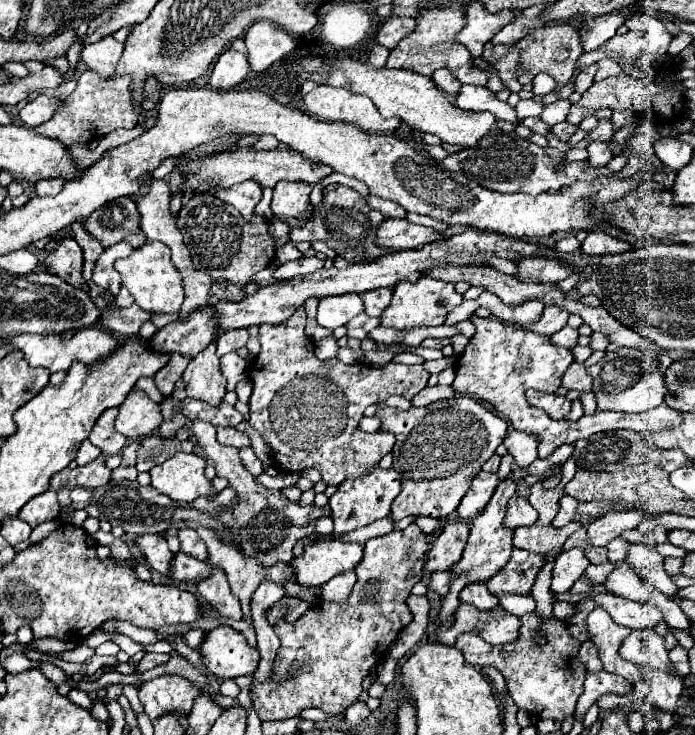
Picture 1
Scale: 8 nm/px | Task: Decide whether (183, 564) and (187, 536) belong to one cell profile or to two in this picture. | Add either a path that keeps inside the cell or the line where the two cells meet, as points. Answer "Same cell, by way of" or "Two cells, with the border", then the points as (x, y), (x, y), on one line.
Two cells, with the border (181, 550), (184, 553), (187, 553), (188, 555), (191, 555), (192, 557), (199, 559), (200, 561), (208, 561)

